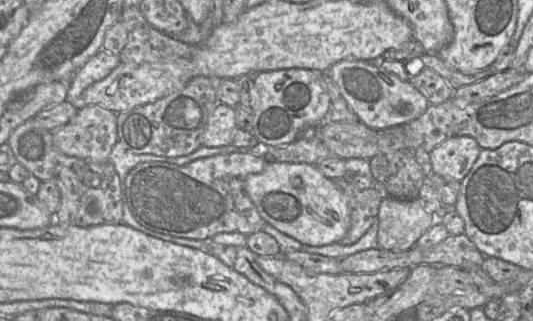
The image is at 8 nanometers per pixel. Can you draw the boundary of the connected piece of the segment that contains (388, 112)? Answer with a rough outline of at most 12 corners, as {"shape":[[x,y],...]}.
{"shape":[[364,60],[327,71],[358,120],[374,130],[419,118],[428,100]]}

